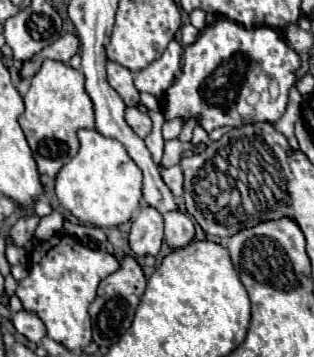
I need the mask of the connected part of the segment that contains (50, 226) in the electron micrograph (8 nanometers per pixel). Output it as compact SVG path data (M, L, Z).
M52 212L50 216L46 216L46 218L42 218L42 220L40 220L40 224L38 224L38 228L36 228L34 232L34 238L42 241L52 238L54 234L58 234L58 232L60 232L62 222L64 222L62 214L60 214L60 212Z

